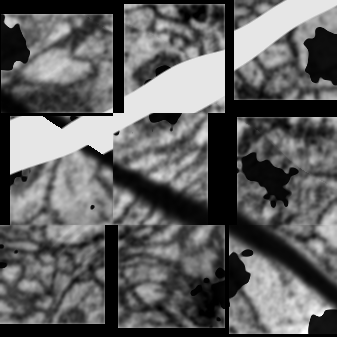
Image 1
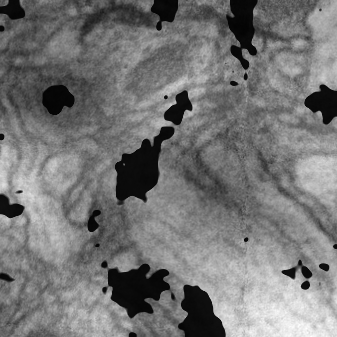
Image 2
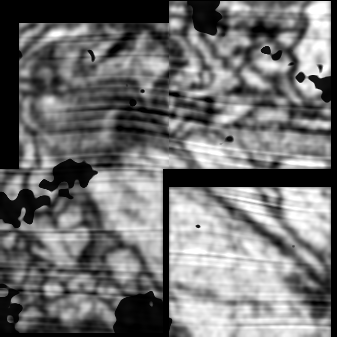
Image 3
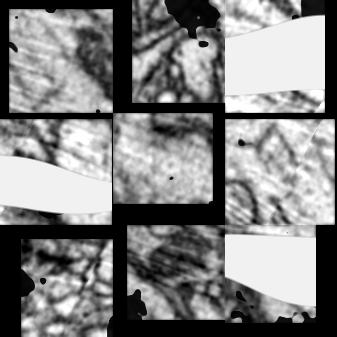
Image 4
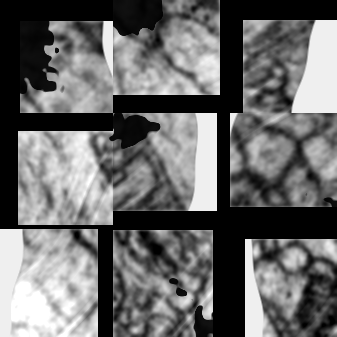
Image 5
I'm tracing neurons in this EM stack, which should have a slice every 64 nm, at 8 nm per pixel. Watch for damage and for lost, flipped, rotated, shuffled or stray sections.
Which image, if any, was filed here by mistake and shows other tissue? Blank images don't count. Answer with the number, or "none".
none

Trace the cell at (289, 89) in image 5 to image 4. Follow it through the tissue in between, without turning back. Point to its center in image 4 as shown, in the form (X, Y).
(196, 58)

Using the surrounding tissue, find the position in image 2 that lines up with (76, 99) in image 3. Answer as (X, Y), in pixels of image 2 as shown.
(56, 78)

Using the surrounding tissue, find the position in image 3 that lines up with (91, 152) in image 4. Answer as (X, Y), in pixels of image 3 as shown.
(302, 202)

